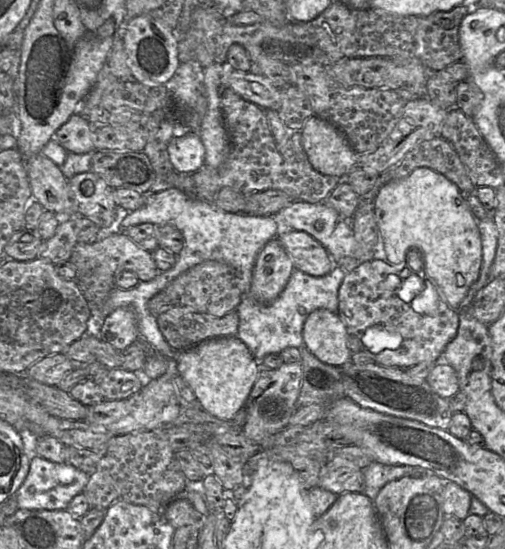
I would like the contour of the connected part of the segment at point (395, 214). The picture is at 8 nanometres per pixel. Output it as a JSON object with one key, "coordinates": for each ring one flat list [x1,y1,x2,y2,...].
{"coordinates":[[419,167,408,176,390,181,380,189,375,199,375,214,387,259,395,264,410,262,411,267,421,269,422,277,429,278,436,288,442,290,449,306,459,310,479,278,483,258,478,221,466,195,443,174,428,167]]}

